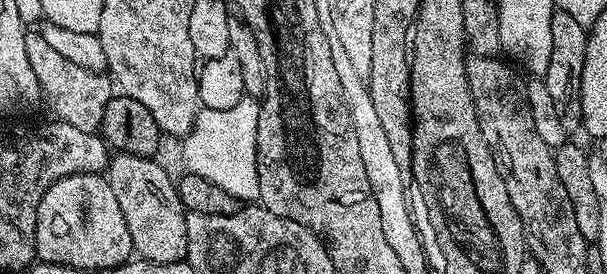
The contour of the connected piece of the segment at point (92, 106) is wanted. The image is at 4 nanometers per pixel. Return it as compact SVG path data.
M29 31L25 35L25 50L27 51L27 63L31 63L31 71L35 71L35 79L41 88L41 96L44 104L49 104L53 108L52 116L58 121L71 123L71 127L79 127L79 131L88 133L97 133L101 128L103 111L107 111L107 103L115 96L115 85L104 72L96 73L93 70L87 70L85 67L79 67L76 63L71 63L62 55L54 50L43 39L40 32Z

